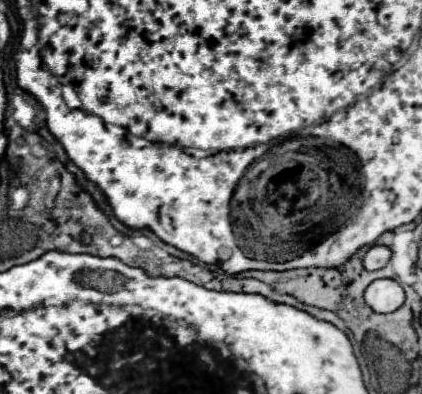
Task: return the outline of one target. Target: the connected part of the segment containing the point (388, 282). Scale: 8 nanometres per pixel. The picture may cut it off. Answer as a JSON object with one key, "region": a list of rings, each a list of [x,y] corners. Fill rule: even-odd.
{"region":[[[383,278],[383,280],[375,280],[367,286],[365,302],[375,312],[387,314],[387,312],[395,312],[397,308],[401,308],[401,304],[405,302],[405,292],[395,280]]]}

